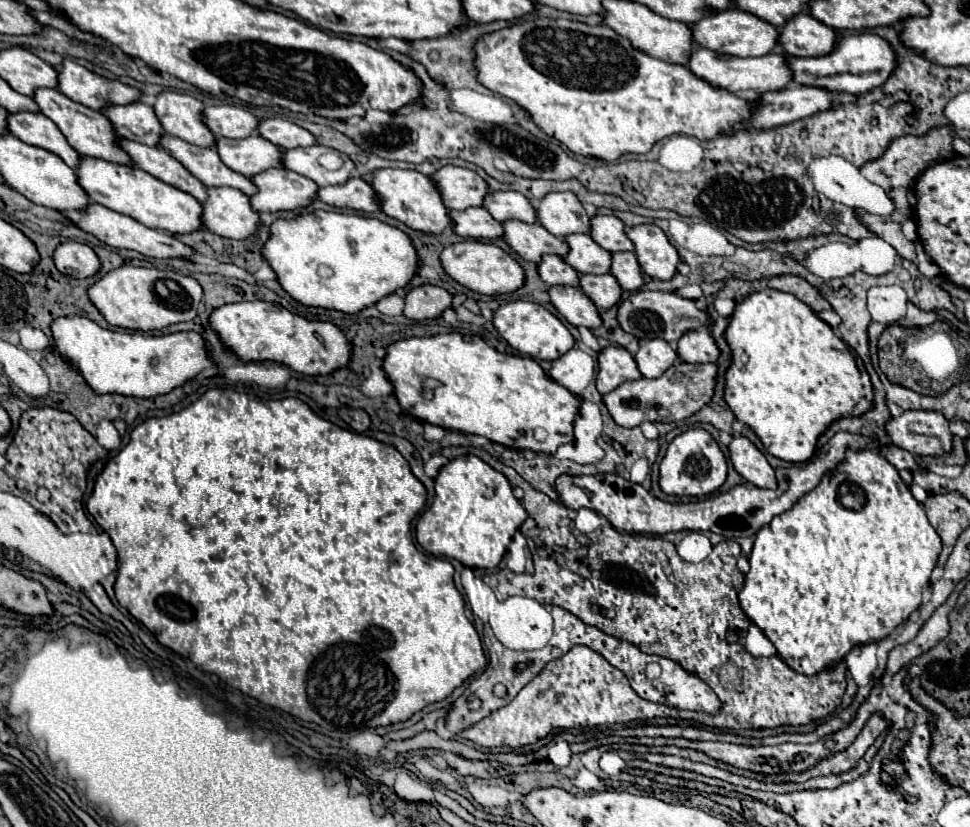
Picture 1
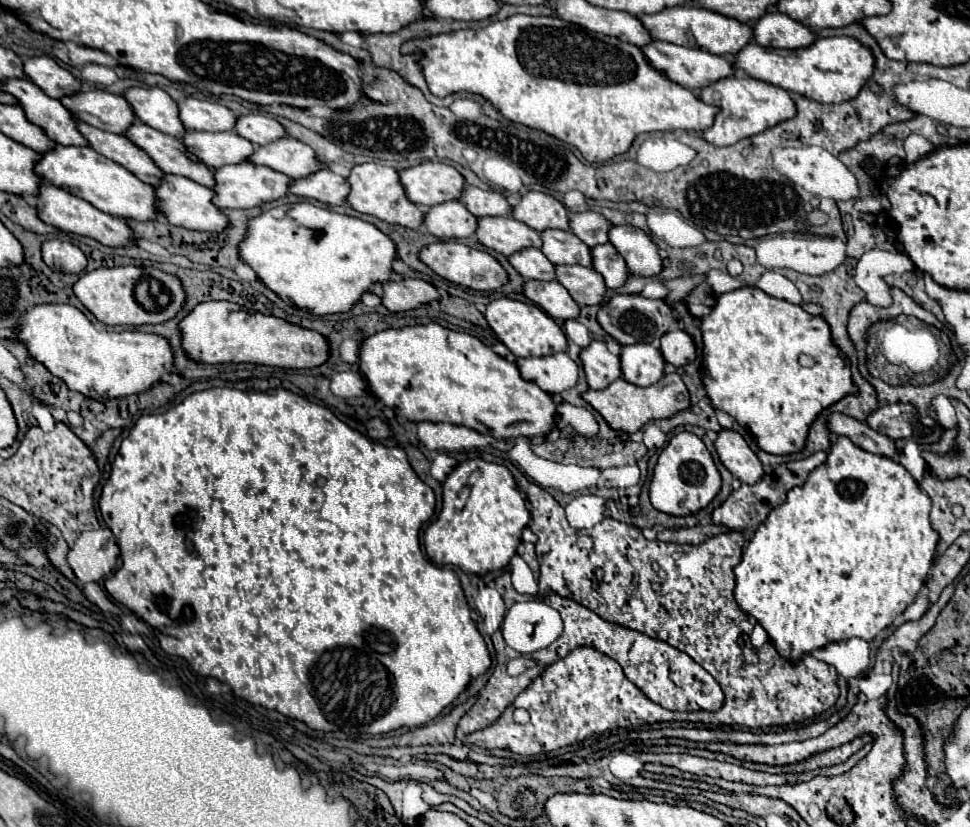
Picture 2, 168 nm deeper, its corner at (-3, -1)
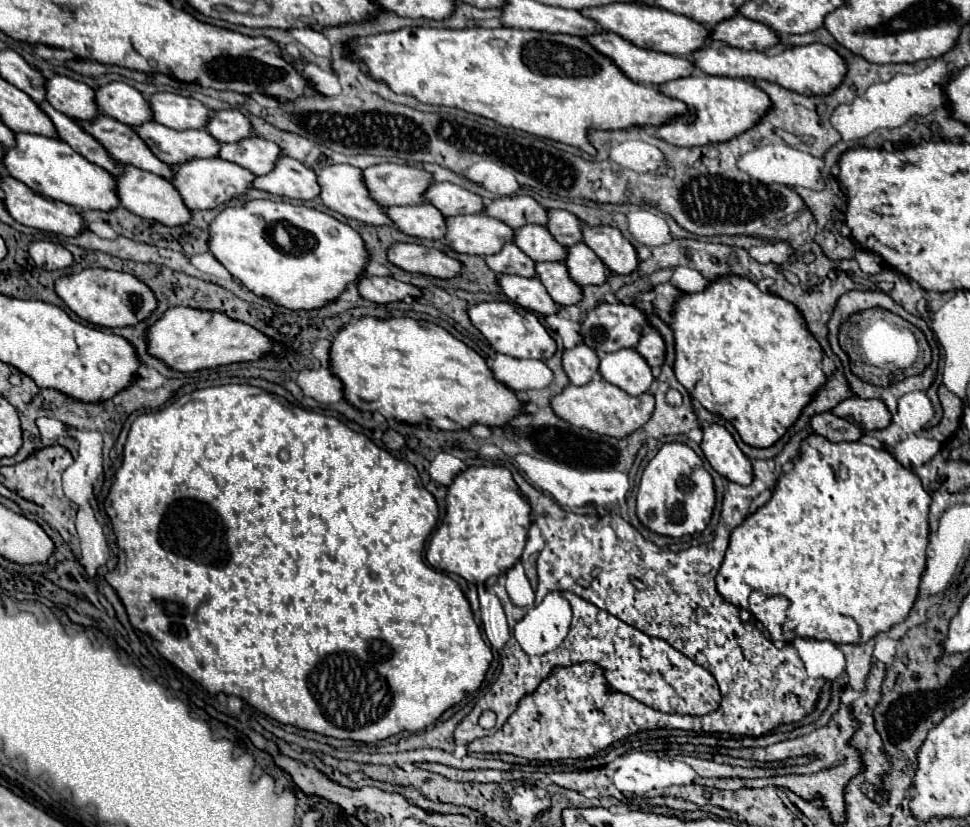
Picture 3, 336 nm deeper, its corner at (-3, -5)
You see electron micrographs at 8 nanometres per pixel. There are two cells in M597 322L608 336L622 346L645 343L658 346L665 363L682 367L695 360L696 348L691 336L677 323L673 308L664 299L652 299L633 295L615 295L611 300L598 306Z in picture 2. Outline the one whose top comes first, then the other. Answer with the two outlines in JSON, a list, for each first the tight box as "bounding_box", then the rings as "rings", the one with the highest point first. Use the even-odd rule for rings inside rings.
[{"bounding_box":[596,294,677,346],"rings":[[[638,294],[615,295],[598,308],[596,317],[599,326],[622,346],[637,343],[657,346],[661,336],[677,322],[673,308],[664,299],[652,299]]]},{"bounding_box":[657,322,696,367],"rings":[[[677,322],[670,327],[670,331],[661,336],[660,343],[657,346],[665,363],[676,367],[691,363],[696,357],[693,339],[683,331]]]}]

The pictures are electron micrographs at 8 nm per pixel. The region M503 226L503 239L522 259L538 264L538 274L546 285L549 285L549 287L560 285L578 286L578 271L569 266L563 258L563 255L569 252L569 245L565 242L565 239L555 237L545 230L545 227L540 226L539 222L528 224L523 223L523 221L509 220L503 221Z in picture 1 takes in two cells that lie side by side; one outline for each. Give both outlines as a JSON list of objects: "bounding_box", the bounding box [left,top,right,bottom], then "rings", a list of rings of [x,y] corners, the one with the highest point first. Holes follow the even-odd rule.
[{"bounding_box":[503,221,569,264],"rings":[[[503,221],[503,239],[525,261],[539,264],[544,255],[559,255],[563,257],[569,252],[565,239],[559,239],[540,226],[539,222],[532,224],[523,221]]]},{"bounding_box":[538,255,578,287],"rings":[[[544,255],[543,260],[538,264],[538,274],[549,287],[560,285],[578,286],[578,271],[569,266],[564,258],[559,257],[559,255]]]}]

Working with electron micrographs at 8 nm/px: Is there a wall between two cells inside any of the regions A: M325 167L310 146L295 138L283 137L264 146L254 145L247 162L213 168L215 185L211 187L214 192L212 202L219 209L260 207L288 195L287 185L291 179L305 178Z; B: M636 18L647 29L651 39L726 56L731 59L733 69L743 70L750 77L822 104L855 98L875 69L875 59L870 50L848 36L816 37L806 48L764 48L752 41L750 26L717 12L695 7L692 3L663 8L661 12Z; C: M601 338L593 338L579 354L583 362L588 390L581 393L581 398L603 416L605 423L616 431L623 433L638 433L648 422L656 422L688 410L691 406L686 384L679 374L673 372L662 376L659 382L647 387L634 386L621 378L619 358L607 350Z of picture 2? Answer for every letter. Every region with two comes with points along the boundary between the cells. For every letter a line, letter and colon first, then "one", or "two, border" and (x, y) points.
A: two, border (247, 161), (270, 167), (291, 178)
B: two, border (752, 41), (748, 41), (729, 57)
C: two, border (619, 377), (601, 389), (588, 388)

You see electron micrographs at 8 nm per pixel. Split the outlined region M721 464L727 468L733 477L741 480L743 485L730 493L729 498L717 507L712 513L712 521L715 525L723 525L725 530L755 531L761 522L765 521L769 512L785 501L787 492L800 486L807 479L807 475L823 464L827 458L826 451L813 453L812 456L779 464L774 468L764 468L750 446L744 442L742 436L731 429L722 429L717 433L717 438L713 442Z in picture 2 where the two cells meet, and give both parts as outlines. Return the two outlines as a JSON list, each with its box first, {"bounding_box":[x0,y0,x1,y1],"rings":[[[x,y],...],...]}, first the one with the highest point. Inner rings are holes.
[{"bounding_box":[713,429,766,484],"rings":[[[722,429],[713,442],[721,464],[744,484],[755,484],[765,476],[766,468],[742,436],[731,429]]]},{"bounding_box":[712,451,827,531],"rings":[[[820,451],[813,453],[812,456],[803,458],[803,460],[795,460],[787,462],[787,464],[779,464],[774,468],[767,468],[765,476],[762,480],[755,484],[744,484],[738,489],[730,493],[729,498],[725,502],[717,507],[712,513],[712,521],[715,525],[723,525],[725,530],[741,530],[755,531],[759,527],[761,522],[765,521],[769,512],[776,506],[779,506],[785,501],[787,492],[794,488],[794,486],[800,486],[807,479],[807,475],[823,464],[823,461],[827,458],[826,451]]]}]

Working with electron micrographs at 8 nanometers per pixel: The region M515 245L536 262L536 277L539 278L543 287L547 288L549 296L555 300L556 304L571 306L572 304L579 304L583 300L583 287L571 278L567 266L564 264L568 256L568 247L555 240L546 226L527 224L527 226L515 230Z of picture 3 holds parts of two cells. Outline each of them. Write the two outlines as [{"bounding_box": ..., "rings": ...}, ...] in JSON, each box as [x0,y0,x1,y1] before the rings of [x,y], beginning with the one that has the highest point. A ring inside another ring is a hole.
[{"bounding_box":[515,224,568,263],"rings":[[[538,224],[515,230],[515,245],[536,263],[562,262],[568,256],[568,247],[555,240],[546,226]]]},{"bounding_box":[536,261,583,306],"rings":[[[564,261],[536,263],[536,277],[559,306],[576,305],[583,300],[583,287],[571,278]]]}]

